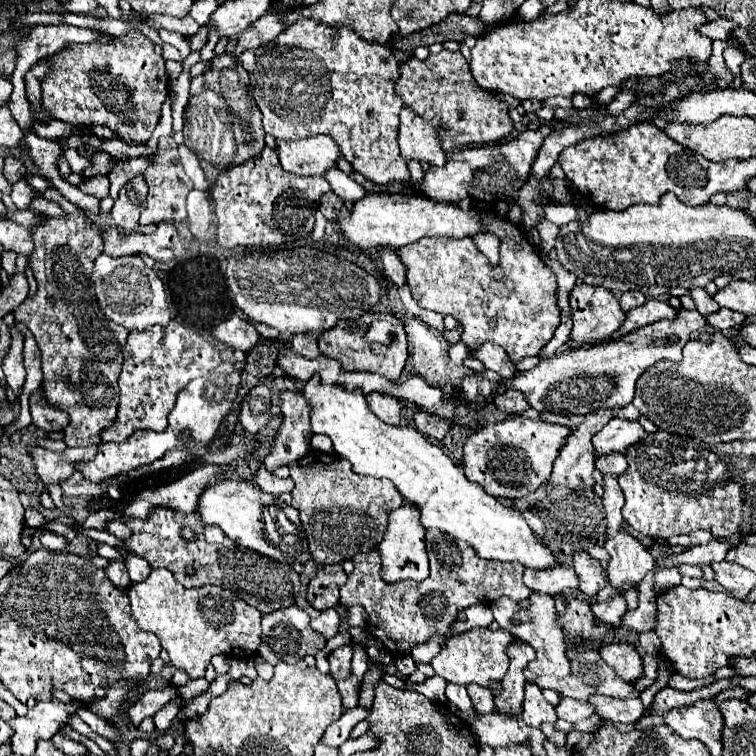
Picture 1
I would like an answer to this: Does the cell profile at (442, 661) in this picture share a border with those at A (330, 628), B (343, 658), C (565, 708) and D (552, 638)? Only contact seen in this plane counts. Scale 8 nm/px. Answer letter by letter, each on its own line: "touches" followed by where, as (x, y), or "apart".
A: apart
B: apart
C: apart
D: touches (509, 632)

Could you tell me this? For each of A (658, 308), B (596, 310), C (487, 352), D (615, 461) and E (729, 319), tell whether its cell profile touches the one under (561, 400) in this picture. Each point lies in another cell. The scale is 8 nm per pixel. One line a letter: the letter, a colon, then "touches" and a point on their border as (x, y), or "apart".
A: touches (649, 324)
B: touches (586, 346)
C: touches (511, 378)
D: apart
E: touches (707, 322)

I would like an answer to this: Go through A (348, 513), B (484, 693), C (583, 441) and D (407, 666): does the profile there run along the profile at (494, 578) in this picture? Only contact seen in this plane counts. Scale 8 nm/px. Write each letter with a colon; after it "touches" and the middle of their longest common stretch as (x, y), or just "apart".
A: touches (364, 551)
B: apart
C: apart
D: touches (401, 654)

